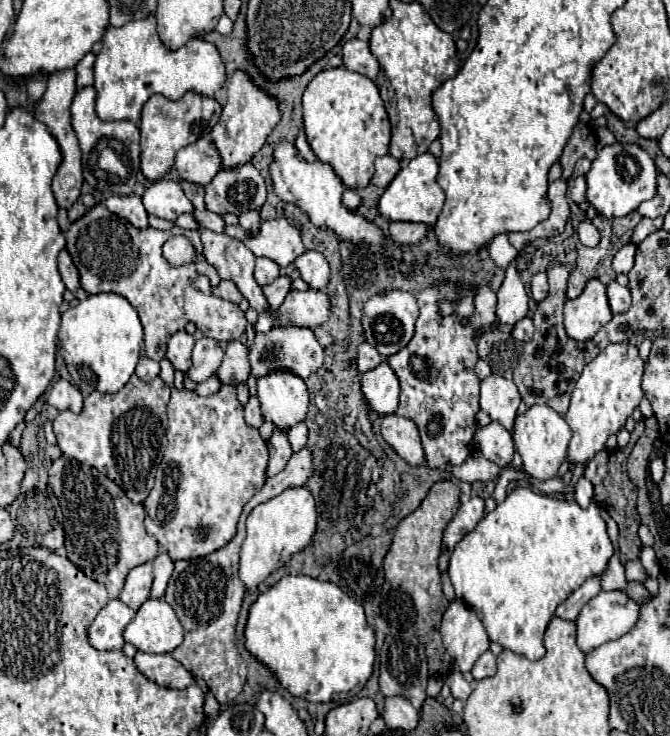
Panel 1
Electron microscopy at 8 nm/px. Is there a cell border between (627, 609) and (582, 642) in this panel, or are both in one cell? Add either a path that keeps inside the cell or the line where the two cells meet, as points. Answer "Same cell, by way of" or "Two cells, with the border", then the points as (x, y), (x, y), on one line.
Same cell, by way of (607, 622)

